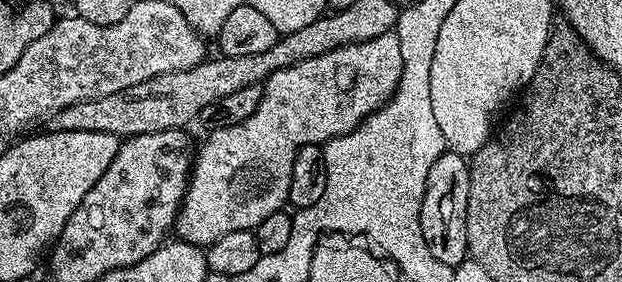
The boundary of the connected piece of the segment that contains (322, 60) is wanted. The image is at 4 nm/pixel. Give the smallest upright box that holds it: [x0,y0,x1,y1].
[174,33,402,249]

